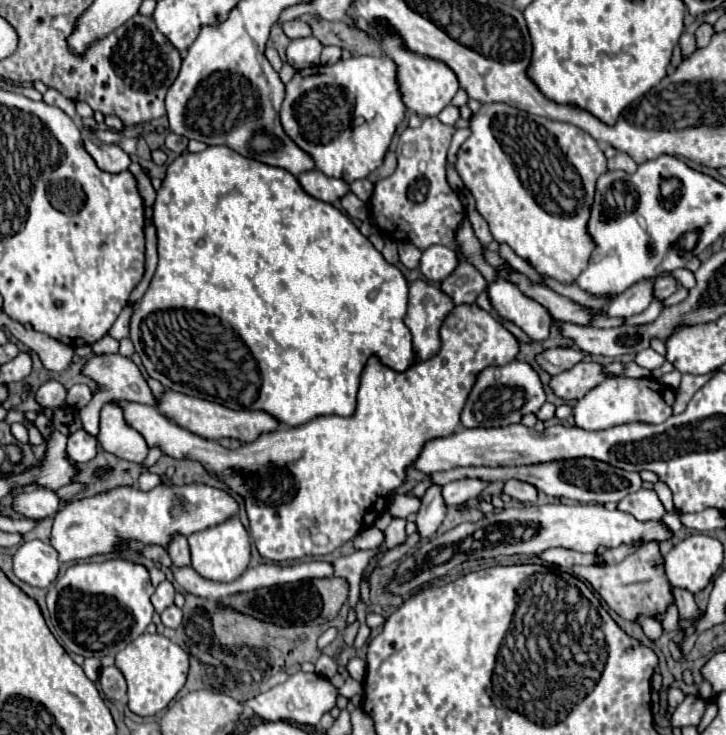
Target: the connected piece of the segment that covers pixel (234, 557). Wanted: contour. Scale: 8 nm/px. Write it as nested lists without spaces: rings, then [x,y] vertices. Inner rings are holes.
[[[231,517],[229,521],[197,531],[189,535],[189,547],[191,547],[191,565],[193,569],[215,583],[229,583],[243,575],[243,571],[249,567],[251,561],[251,537],[239,517]]]

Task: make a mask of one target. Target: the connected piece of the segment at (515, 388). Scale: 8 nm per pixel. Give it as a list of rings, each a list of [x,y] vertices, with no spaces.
[[[511,361],[503,367],[487,367],[477,377],[463,407],[461,423],[463,427],[507,427],[519,423],[527,413],[537,413],[543,403],[545,393],[533,367],[521,361]]]

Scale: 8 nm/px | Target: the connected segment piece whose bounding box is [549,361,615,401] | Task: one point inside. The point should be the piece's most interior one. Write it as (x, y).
(571, 385)

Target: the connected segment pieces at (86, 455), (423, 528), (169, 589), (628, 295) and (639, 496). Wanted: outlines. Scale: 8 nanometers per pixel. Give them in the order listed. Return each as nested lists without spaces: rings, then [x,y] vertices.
[[[79,429],[75,433],[69,433],[65,451],[67,451],[69,459],[73,459],[77,463],[91,461],[97,455],[97,439],[93,435],[89,435],[85,429]]]
[[[433,485],[433,487],[429,487],[429,493],[425,493],[425,497],[421,501],[421,509],[415,519],[417,533],[423,539],[435,535],[437,527],[443,523],[443,517],[445,517],[445,503],[441,497],[441,487]]]
[[[163,581],[163,583],[157,585],[157,589],[155,589],[153,597],[151,597],[151,603],[153,603],[155,611],[161,613],[165,607],[173,605],[173,597],[175,597],[175,589],[173,589],[173,585],[171,585],[169,581]]]
[[[645,279],[641,283],[635,283],[621,295],[617,295],[609,305],[607,305],[607,317],[633,317],[643,313],[649,303],[653,301],[653,281]]]
[[[639,489],[619,501],[619,509],[633,513],[639,521],[649,521],[665,515],[665,507],[653,489]]]

